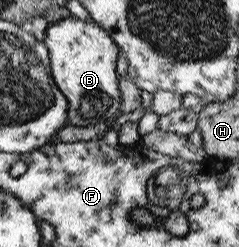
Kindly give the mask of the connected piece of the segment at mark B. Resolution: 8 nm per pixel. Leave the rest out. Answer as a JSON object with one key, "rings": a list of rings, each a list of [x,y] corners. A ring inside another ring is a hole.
{"rings":[[[70,16],[50,24],[43,42],[49,51],[51,71],[56,85],[70,103],[68,123],[76,127],[98,125],[120,109],[116,73],[120,49],[115,39],[100,24],[92,19],[84,20]]]}

